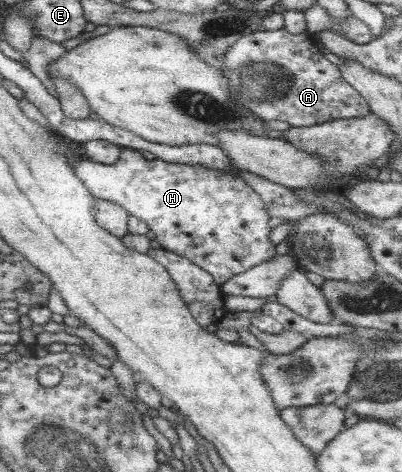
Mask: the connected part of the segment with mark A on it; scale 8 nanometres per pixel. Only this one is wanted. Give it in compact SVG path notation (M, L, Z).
M283 27L238 37L225 53L224 65L220 70L228 78L228 96L266 122L278 119L294 127L308 127L370 113L368 102L345 81L339 67L324 57L306 31L295 35Z

